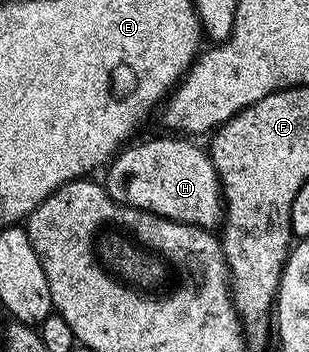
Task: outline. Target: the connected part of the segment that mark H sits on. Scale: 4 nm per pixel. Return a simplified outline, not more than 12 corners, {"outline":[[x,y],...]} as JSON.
{"outline":[[178,134],[123,147],[106,192],[197,228],[224,220],[209,151]]}

